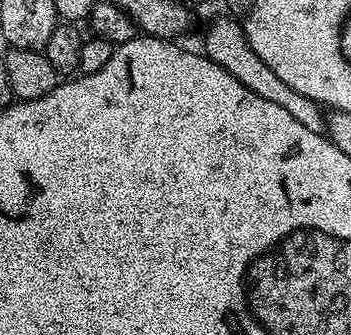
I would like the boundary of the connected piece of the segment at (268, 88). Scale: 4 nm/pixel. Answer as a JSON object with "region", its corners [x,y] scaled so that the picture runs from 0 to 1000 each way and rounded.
{"region":[[[647,48],[615,51],[595,69],[593,90],[581,99],[581,137],[575,137],[581,167],[595,170],[610,188],[621,188],[621,200],[655,212],[655,224],[667,224],[667,236],[678,236],[678,248],[689,248],[689,260],[712,260],[712,272],[724,272],[724,284],[746,284],[746,296],[769,296],[769,307],[792,307],[792,319],[815,319],[815,331],[826,331],[826,343],[838,343],[838,355],[849,355],[849,367],[883,379],[883,391],[920,388],[929,373],[929,349],[915,316],[872,284],[838,272],[838,260],[812,248],[783,212],[769,212],[769,200],[758,200],[758,188],[746,188],[735,152],[724,152],[724,140],[712,140],[712,116],[701,116],[701,93],[684,78],[681,63],[670,48]]]}

